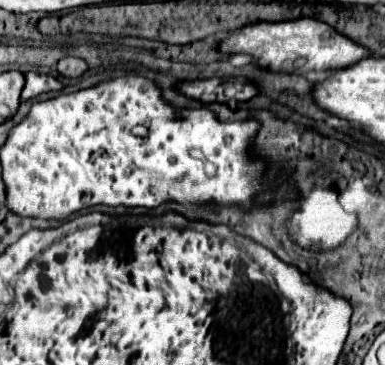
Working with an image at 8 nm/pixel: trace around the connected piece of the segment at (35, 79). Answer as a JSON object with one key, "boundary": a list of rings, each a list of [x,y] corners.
{"boundary":[[[35,71],[25,73],[25,87],[21,91],[21,99],[31,99],[37,97],[41,93],[49,93],[49,91],[61,91],[61,83],[51,77],[51,75],[41,75]]]}

